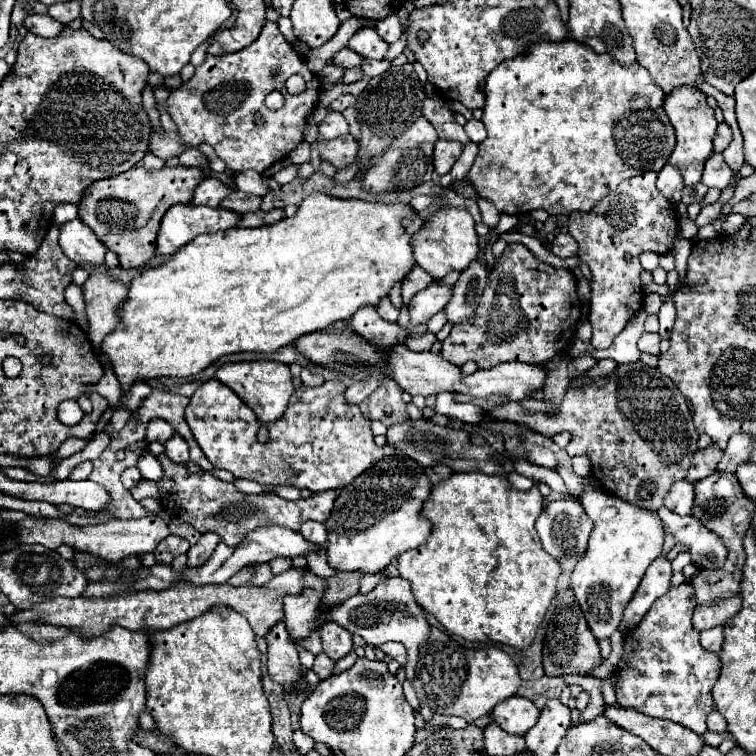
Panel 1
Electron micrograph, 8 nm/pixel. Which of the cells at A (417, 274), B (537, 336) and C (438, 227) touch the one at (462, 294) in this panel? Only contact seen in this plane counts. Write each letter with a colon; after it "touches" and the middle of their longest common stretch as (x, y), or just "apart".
A: apart
B: touches (478, 303)
C: touches (468, 264)

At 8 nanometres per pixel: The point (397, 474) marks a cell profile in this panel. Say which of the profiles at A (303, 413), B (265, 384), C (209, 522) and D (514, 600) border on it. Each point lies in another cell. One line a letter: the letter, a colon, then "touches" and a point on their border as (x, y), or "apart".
A: touches (362, 472)
B: apart
C: touches (332, 506)
D: touches (426, 519)

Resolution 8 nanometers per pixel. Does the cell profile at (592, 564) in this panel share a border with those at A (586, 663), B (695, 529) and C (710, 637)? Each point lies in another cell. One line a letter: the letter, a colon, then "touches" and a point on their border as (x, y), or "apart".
A: touches (583, 614)
B: touches (661, 522)
C: apart

